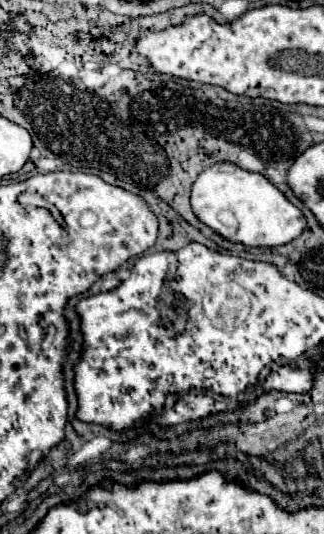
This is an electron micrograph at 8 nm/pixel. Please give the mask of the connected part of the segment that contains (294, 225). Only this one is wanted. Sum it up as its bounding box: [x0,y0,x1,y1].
[191,163,307,249]

